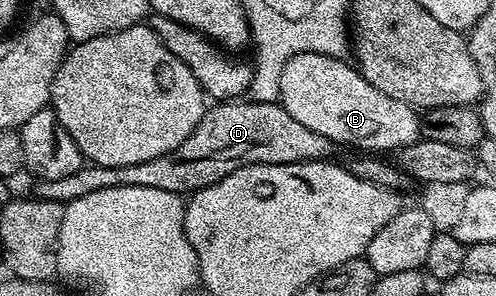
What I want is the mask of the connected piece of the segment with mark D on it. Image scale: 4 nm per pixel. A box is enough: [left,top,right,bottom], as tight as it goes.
[34,98,337,205]

